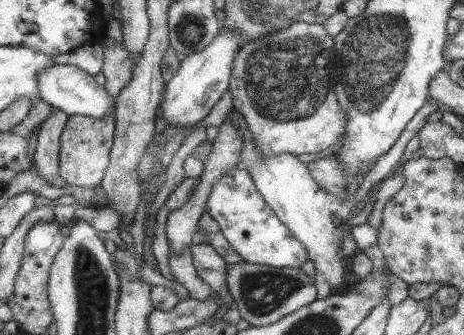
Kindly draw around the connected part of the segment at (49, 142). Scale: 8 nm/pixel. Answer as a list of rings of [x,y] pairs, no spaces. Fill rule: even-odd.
[[[53,108],[48,118],[37,128],[37,146],[34,162],[37,174],[48,181],[59,176],[60,135],[63,133],[68,115]]]

